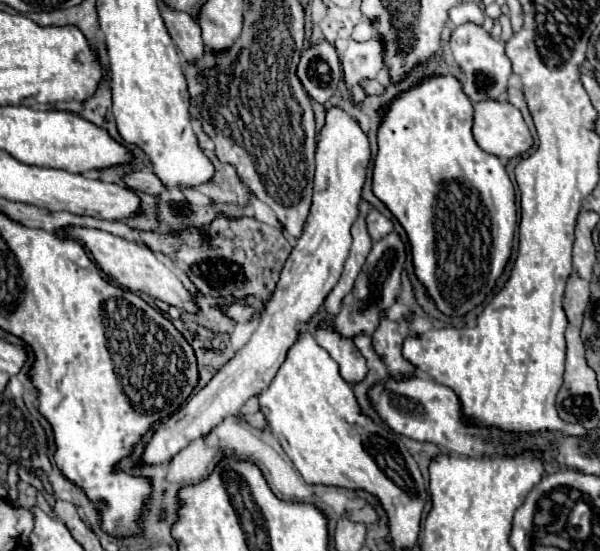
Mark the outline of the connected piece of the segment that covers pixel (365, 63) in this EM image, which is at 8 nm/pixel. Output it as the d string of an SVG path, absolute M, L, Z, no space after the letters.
M374 34L366 42L356 42L356 40L348 42L342 54L342 66L344 66L348 92L354 96L358 104L366 96L366 92L360 88L360 80L376 78L376 74L384 66L384 52L386 52L386 44L380 34Z

